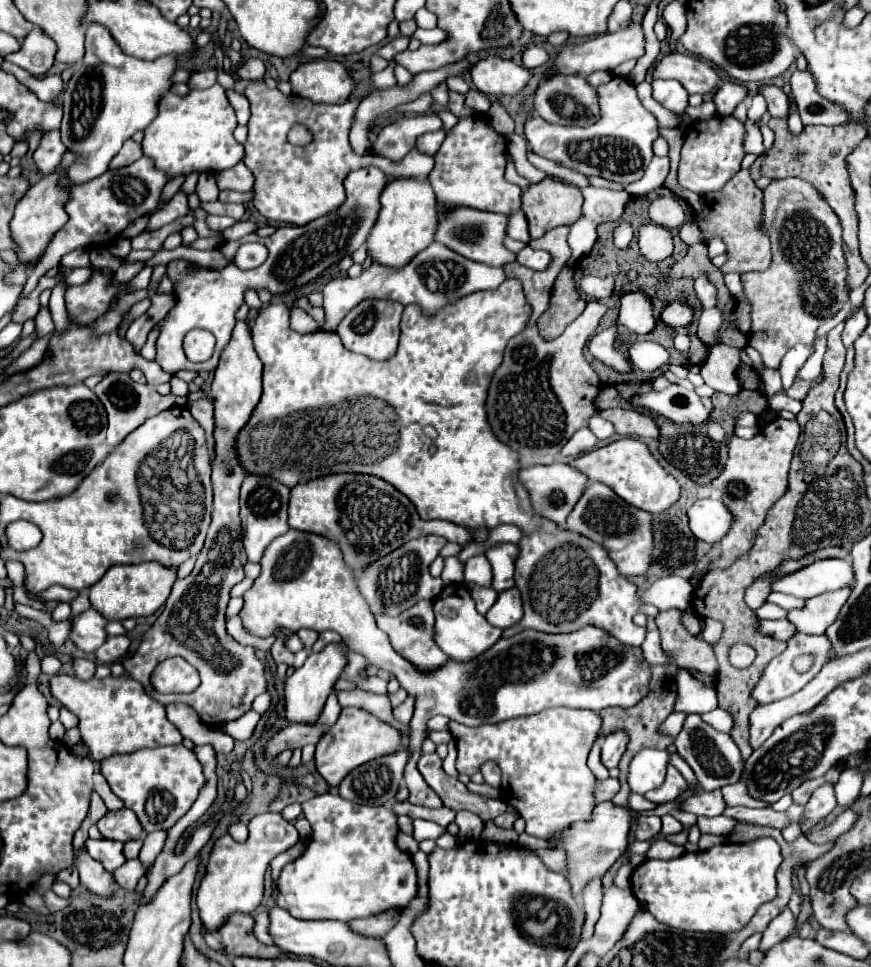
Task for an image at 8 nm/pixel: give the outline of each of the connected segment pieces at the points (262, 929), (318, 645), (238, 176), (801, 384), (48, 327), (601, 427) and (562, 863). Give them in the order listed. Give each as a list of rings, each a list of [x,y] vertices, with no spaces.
[[[268,911],[256,913],[254,919],[256,919],[256,927],[254,927],[256,937],[258,937],[262,943],[272,945],[272,937],[270,937],[270,933],[268,933]]]
[[[324,631],[324,633],[320,633],[320,635],[318,635],[316,643],[312,645],[312,651],[314,651],[314,653],[318,653],[318,651],[322,651],[328,643],[340,643],[340,641],[342,641],[342,637],[340,637],[340,635],[336,635],[336,633],[332,633],[332,631]]]
[[[238,163],[236,167],[216,173],[216,185],[218,189],[232,189],[232,191],[240,191],[246,193],[252,189],[254,185],[254,175],[250,173],[250,169],[244,163]]]
[[[796,381],[796,383],[788,389],[788,397],[802,401],[802,399],[806,397],[810,387],[812,387],[812,383],[808,383],[808,381]]]
[[[42,309],[38,315],[36,315],[36,331],[38,331],[38,337],[50,333],[54,329],[54,323],[50,319],[50,311],[48,309]]]
[[[592,417],[592,419],[590,419],[590,431],[592,431],[598,439],[608,439],[608,437],[612,437],[612,435],[616,433],[614,425],[612,425],[610,421],[602,419],[602,417]]]
[[[540,849],[536,853],[540,855],[540,859],[544,859],[548,869],[558,873],[568,873],[568,859],[564,849]]]

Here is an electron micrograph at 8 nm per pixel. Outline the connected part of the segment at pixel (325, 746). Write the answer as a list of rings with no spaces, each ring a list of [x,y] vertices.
[[[342,709],[340,719],[336,721],[336,725],[328,727],[328,731],[324,733],[324,737],[318,741],[316,745],[316,769],[318,773],[330,783],[330,785],[338,785],[352,769],[360,767],[362,763],[368,763],[372,759],[384,757],[384,755],[392,755],[402,747],[402,733],[394,727],[390,727],[388,723],[380,721],[378,717],[370,715],[364,709]]]

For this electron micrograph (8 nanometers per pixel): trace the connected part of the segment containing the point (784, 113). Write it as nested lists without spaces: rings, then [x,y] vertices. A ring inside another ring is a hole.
[[[764,85],[758,89],[758,93],[764,95],[766,105],[768,105],[768,113],[772,117],[788,117],[788,99],[780,87]]]

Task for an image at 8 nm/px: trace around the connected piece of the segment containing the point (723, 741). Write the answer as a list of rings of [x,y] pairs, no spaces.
[[[688,715],[674,745],[678,747],[678,755],[692,767],[692,771],[704,791],[720,789],[724,785],[740,781],[742,771],[744,771],[744,761],[742,761],[740,749],[736,747],[736,743],[732,741],[730,735],[718,733],[716,729],[712,729],[708,723],[704,723],[700,719],[700,715]]]

